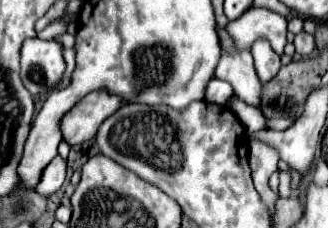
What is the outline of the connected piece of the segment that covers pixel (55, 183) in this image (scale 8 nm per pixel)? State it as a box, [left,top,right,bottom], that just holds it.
[35,156,67,198]

